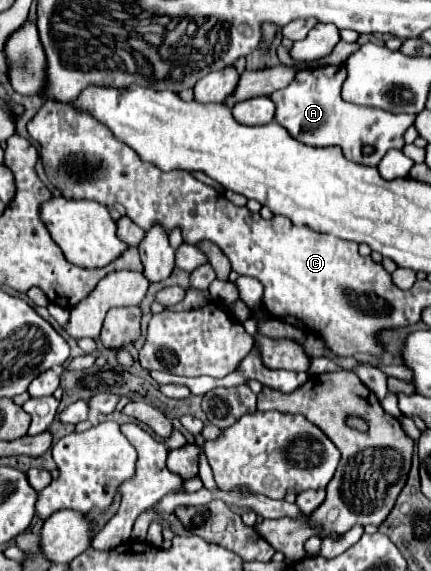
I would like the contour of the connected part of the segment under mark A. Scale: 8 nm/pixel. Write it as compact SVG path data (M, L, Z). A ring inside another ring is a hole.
M327 65L327 67L299 71L285 89L279 89L269 95L275 103L275 121L305 145L315 145L315 147L337 145L343 149L349 161L363 165L377 165L389 149L403 147L403 133L407 127L413 125L415 115L405 115L405 113L393 115L389 111L345 103L339 95L343 79L345 79L343 65L341 67ZM365 143L375 147L375 153L371 157L365 157L361 153L361 145Z

